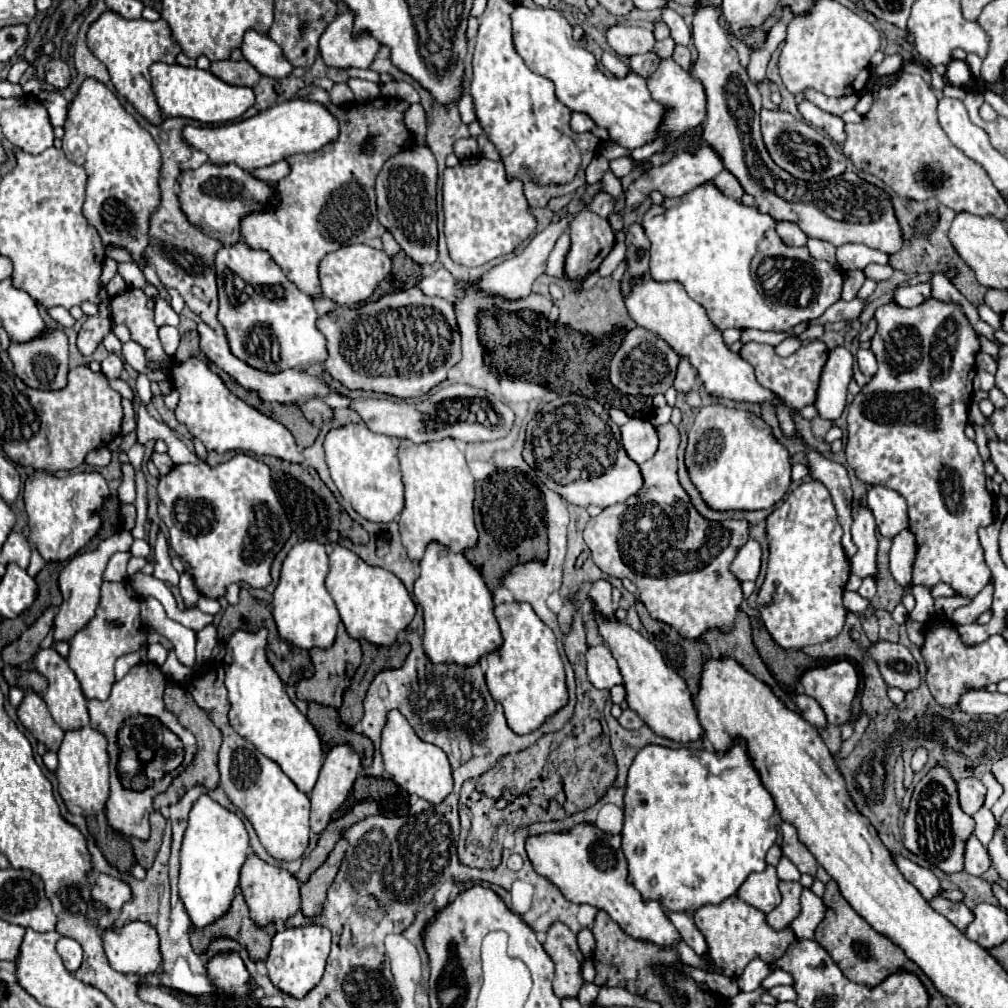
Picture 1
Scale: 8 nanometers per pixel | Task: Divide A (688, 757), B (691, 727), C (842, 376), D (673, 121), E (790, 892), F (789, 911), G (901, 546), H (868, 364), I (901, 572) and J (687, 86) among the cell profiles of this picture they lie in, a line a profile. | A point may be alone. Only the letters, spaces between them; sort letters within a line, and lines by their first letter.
A
B
C
D J
E F
G I
H

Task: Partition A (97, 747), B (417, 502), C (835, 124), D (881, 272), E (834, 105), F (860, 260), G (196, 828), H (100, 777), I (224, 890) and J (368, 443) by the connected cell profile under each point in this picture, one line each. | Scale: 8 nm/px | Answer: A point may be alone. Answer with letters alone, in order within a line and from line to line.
A H
B
C
D
E
F
G I
J

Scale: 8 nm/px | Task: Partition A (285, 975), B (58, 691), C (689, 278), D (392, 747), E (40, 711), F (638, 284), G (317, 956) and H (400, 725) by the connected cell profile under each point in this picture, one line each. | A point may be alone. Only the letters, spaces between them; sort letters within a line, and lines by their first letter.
A G
B
C
D H
E
F

